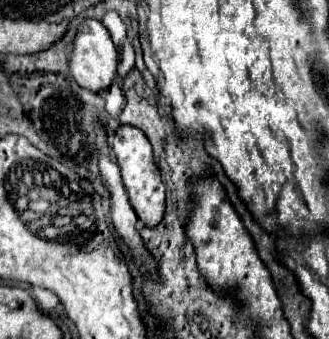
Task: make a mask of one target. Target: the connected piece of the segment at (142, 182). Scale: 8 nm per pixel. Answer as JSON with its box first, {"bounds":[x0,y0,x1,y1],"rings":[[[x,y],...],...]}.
{"bounds":[111,125,165,227],"rings":[[[121,125],[115,135],[111,137],[111,149],[117,157],[117,165],[121,169],[123,185],[127,189],[131,207],[135,209],[137,217],[145,223],[145,227],[155,227],[165,213],[165,185],[161,181],[159,169],[153,161],[153,149],[147,141],[145,133],[141,129],[135,129],[131,125]]]}

